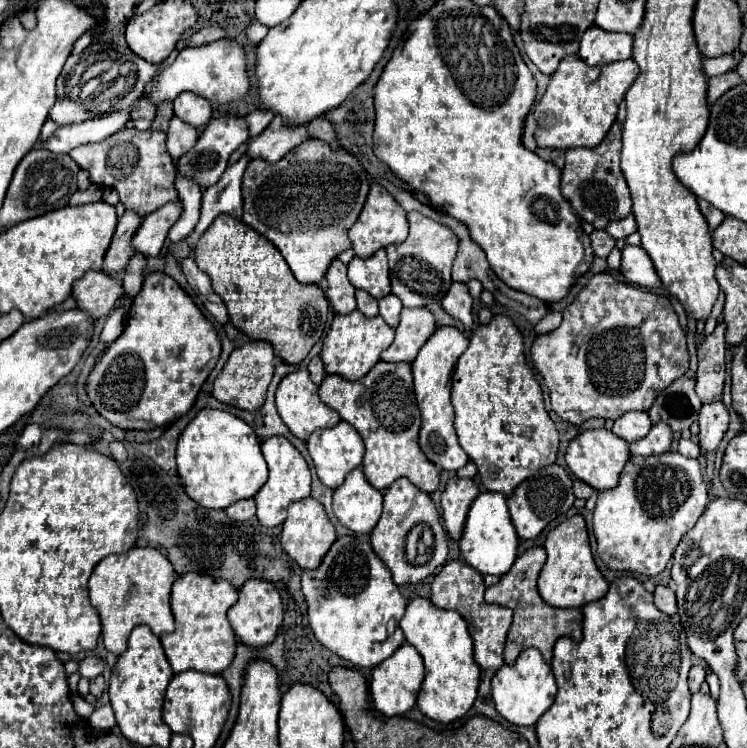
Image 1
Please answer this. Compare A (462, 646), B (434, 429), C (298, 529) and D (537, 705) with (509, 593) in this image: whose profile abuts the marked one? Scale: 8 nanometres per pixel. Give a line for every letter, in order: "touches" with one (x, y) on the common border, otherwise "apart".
A: apart
B: apart
C: apart
D: touches (526, 649)

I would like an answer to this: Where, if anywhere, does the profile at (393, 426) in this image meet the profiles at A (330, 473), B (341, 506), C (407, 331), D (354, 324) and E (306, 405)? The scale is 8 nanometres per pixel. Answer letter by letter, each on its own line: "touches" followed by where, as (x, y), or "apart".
A: touches (359, 435)
B: touches (369, 481)
C: touches (395, 362)
D: touches (350, 379)
E: touches (327, 404)

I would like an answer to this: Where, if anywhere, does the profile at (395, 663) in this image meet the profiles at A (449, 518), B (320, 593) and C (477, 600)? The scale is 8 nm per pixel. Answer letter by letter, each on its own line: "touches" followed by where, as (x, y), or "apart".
A: apart
B: touches (390, 655)
C: apart

